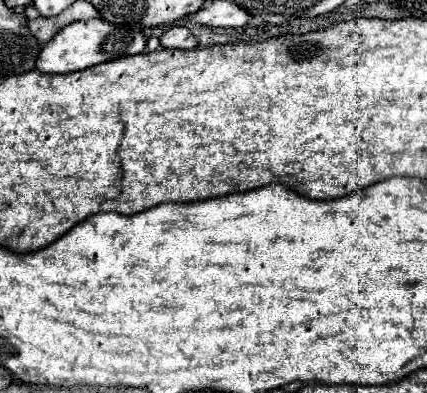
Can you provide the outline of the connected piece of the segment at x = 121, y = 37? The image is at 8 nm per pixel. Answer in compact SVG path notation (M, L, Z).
M83 20L83 22L73 22L65 26L51 42L45 44L41 50L41 56L37 58L37 70L47 72L47 74L67 74L67 72L77 72L85 70L89 66L109 62L115 58L123 56L133 56L145 52L147 40L139 28L129 28L129 26L115 26L105 20Z

